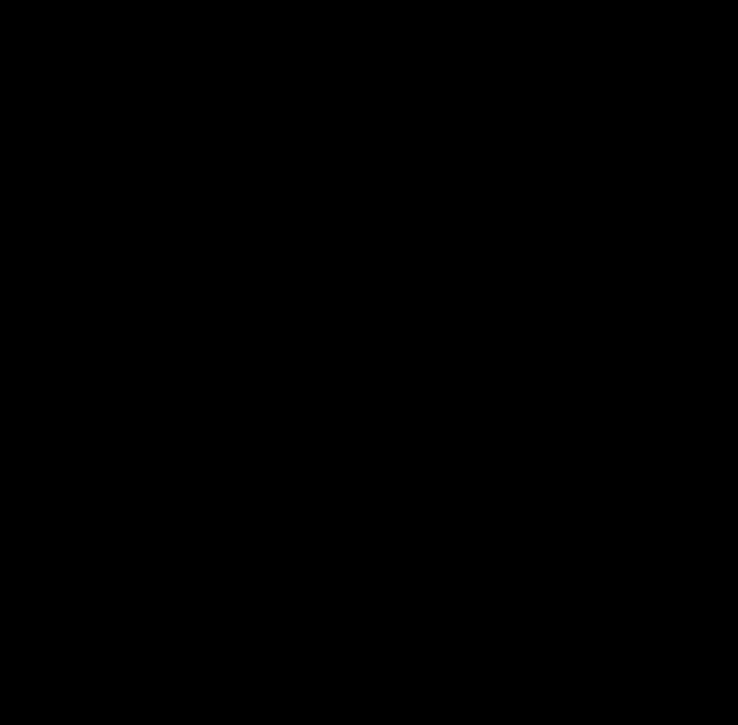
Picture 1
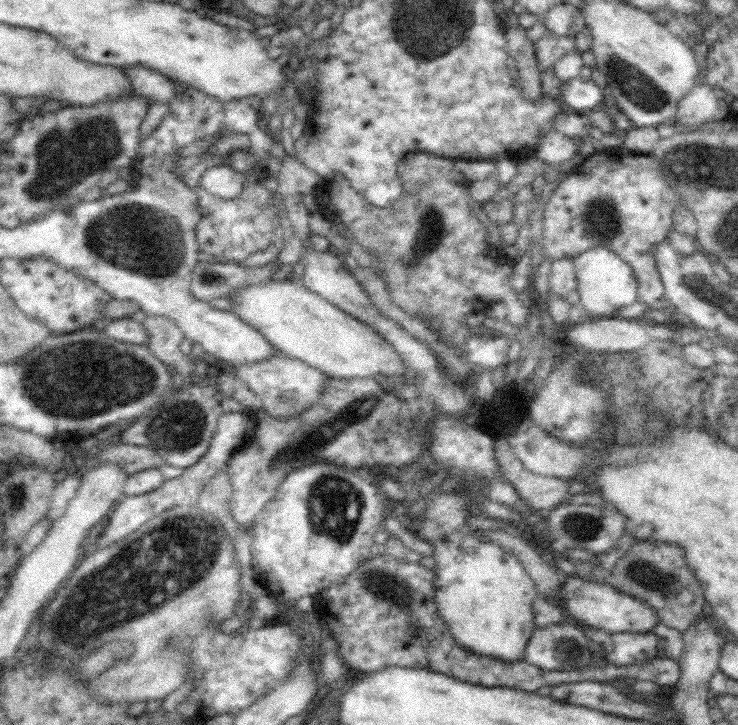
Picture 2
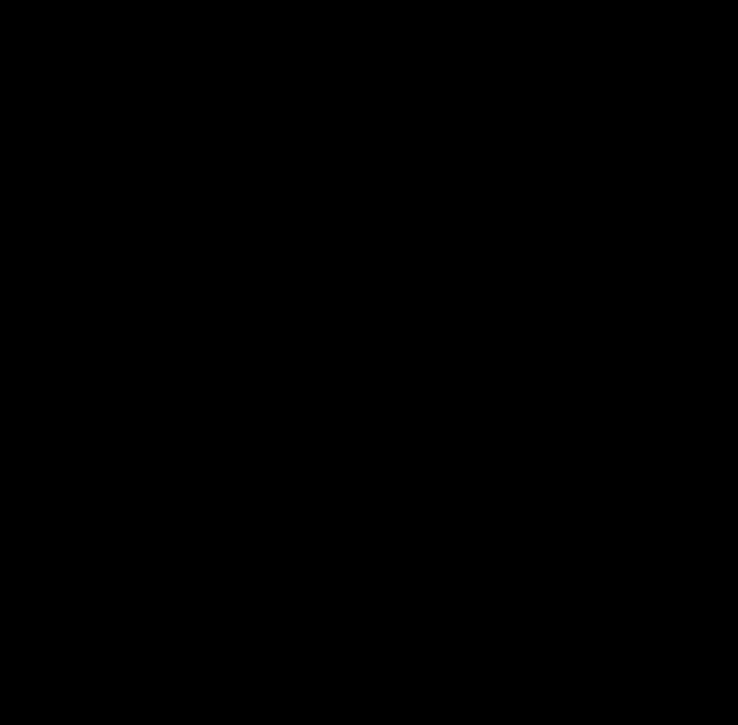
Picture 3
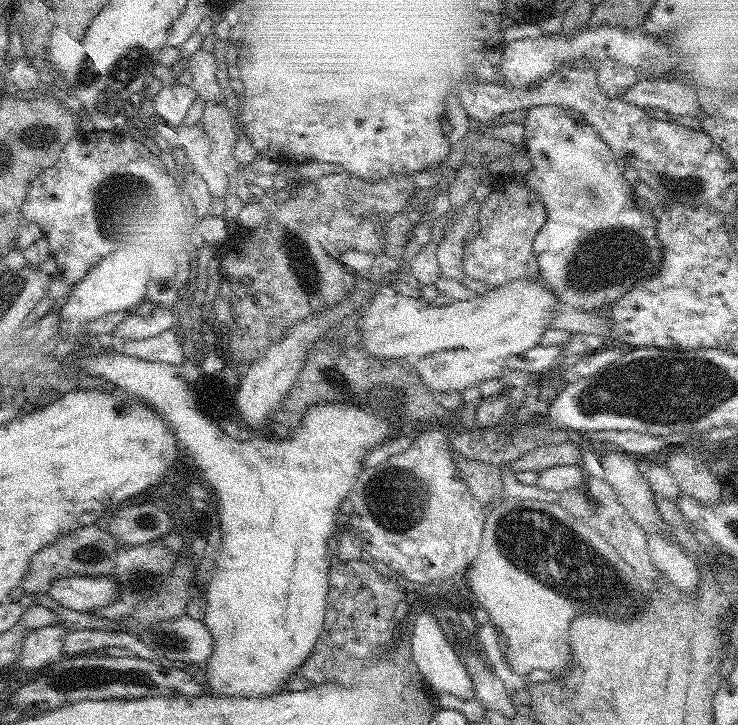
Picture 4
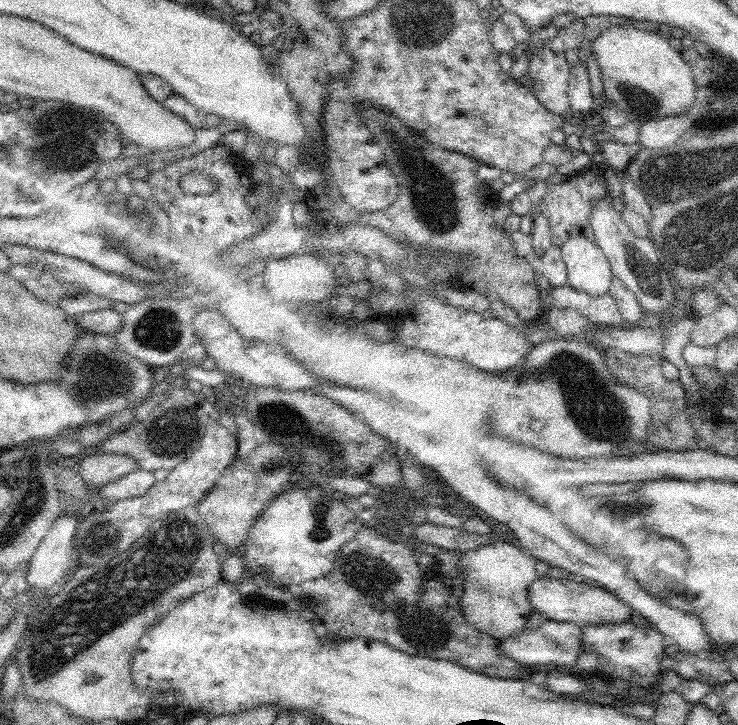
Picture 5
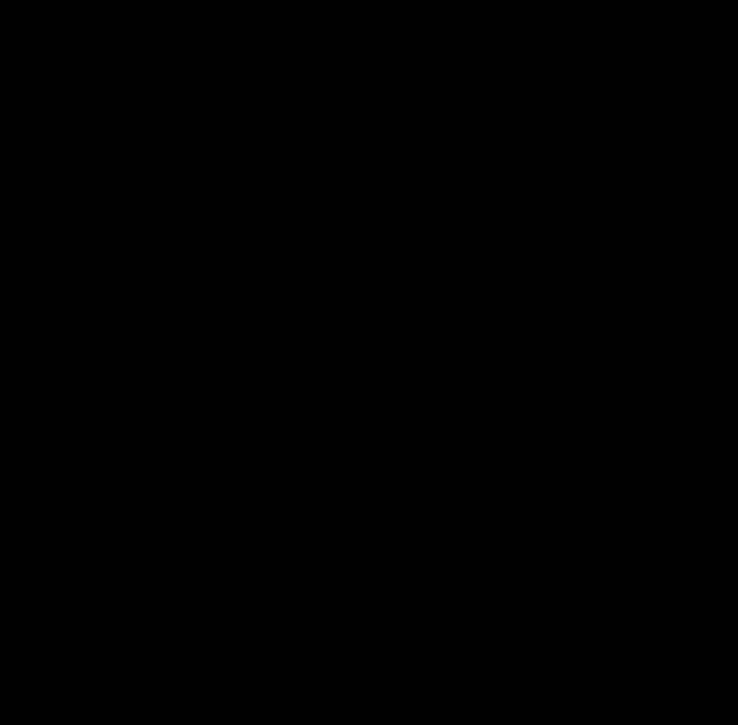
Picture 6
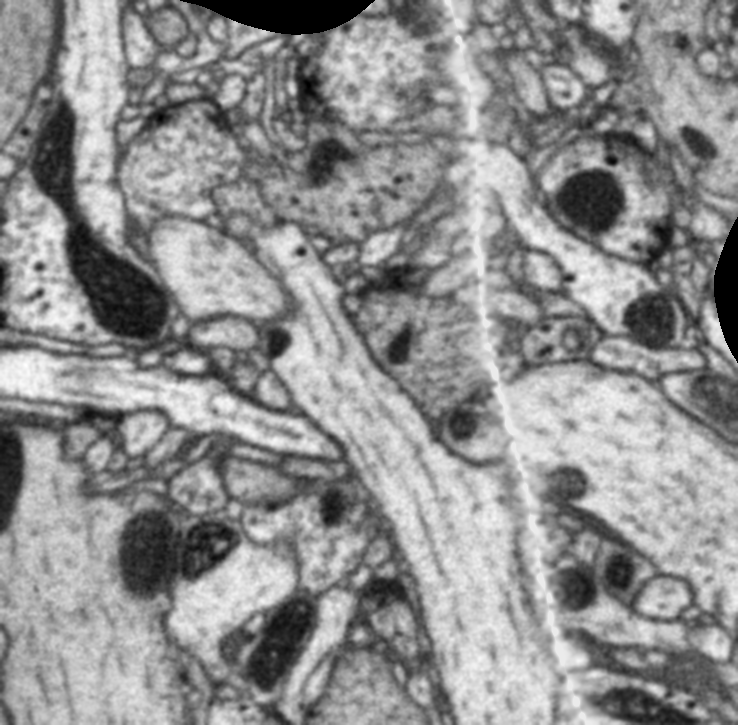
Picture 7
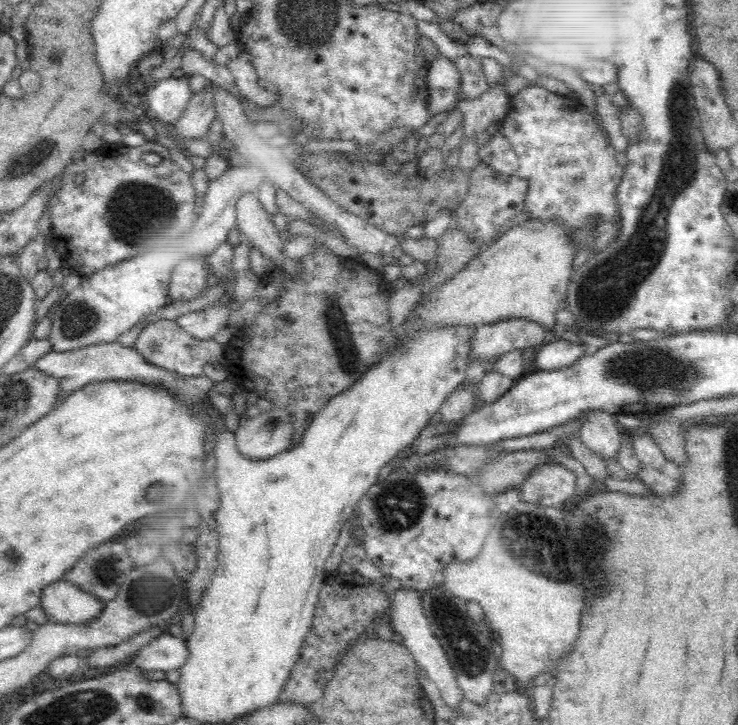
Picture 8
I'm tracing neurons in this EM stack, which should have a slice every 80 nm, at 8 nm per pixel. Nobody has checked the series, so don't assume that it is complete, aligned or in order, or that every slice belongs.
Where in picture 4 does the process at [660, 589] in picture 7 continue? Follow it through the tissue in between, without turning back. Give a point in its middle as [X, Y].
[85, 594]

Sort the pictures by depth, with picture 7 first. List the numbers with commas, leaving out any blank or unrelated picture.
7, 8, 4, 2, 5

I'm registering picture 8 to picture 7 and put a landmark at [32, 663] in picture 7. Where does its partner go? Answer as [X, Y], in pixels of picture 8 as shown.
[706, 664]

